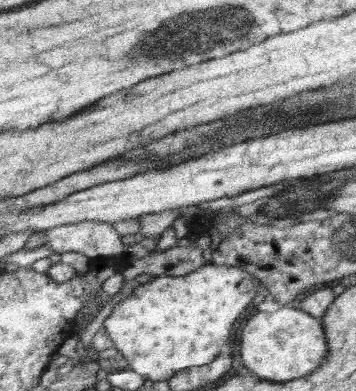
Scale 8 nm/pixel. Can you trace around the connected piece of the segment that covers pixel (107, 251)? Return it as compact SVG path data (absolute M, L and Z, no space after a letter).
M91 220L50 227L43 232L45 233L45 247L47 247L47 249L51 249L51 251L58 254L65 252L80 253L89 259L107 258L116 256L117 254L125 257L127 260L141 259L141 257L149 255L149 253L155 249L155 242L157 242L157 238L159 238L142 239L132 246L128 246L121 243L120 236L115 233L115 230L110 224Z

